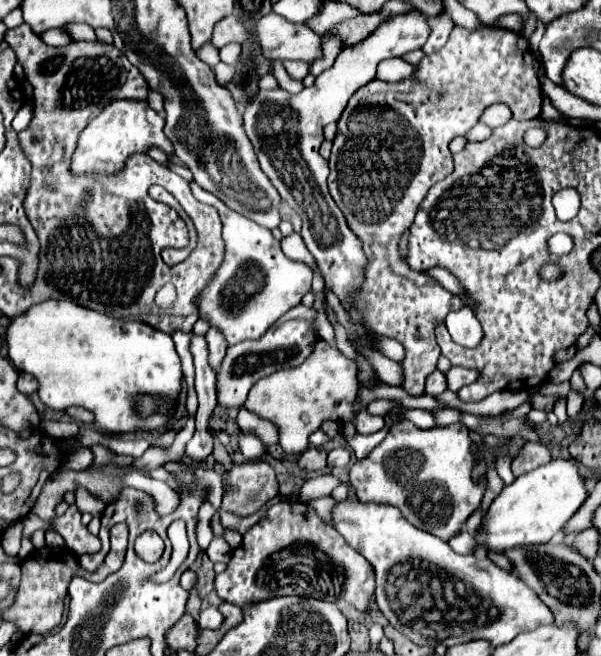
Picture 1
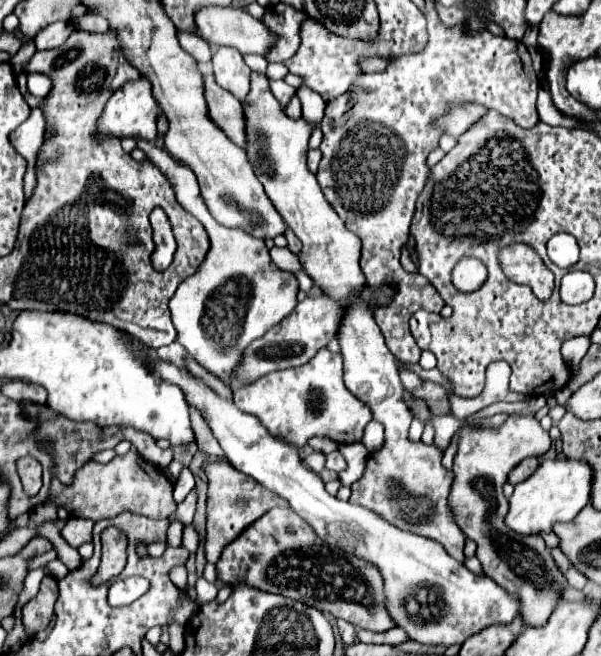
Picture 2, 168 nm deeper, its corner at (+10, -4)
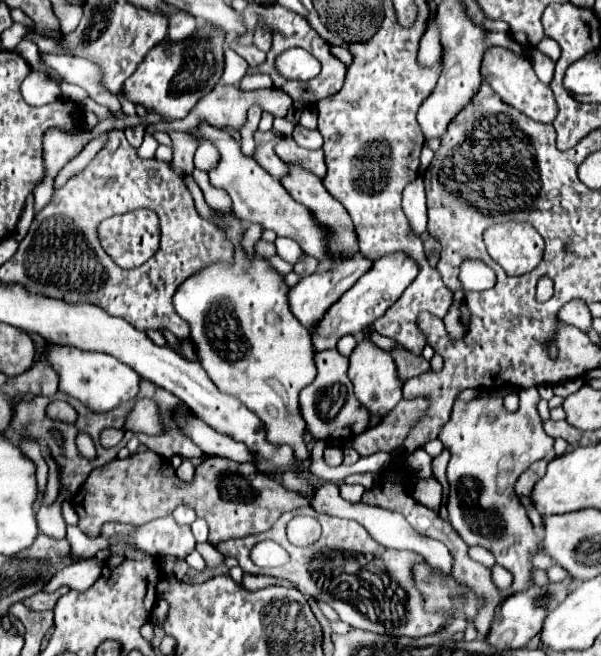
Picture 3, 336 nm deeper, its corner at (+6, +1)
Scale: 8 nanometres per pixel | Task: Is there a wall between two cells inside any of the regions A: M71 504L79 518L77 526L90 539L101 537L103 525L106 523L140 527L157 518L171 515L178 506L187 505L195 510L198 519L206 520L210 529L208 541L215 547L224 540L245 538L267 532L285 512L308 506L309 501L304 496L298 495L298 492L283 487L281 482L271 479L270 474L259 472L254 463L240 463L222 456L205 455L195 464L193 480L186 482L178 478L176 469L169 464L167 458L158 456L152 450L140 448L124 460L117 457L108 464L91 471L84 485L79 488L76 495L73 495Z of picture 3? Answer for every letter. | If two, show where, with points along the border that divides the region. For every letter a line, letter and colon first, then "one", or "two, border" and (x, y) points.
A: one

